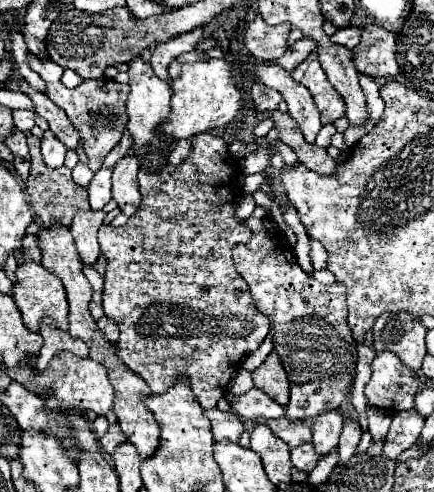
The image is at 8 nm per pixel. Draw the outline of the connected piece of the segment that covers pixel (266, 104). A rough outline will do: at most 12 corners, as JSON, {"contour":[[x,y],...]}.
{"contour":[[254,84],[256,120],[264,122],[282,96],[264,84]]}

